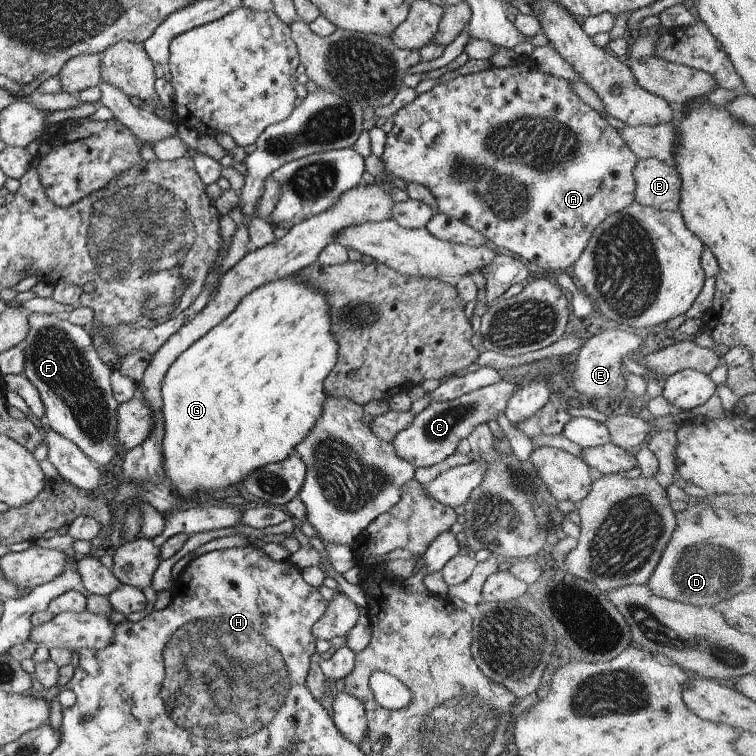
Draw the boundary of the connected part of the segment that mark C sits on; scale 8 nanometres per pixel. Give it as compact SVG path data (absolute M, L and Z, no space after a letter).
M501 379L494 384L482 387L471 393L459 396L454 400L428 405L420 414L417 414L408 426L401 430L393 439L396 454L413 464L415 469L431 467L445 461L450 454L456 452L458 442L462 438L468 438L475 426L480 423L488 423L497 420L498 414L504 412L509 398L516 389L516 383L506 382Z

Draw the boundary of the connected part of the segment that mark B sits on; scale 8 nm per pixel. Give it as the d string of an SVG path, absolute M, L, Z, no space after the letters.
M657 158L640 159L633 170L635 200L662 211L678 211L681 176L673 163Z

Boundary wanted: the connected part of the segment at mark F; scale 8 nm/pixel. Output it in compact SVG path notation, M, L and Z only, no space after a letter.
M28 312L29 331L25 338L25 376L38 389L45 406L45 416L49 425L59 435L74 441L82 452L98 466L106 466L116 454L115 434L117 429L117 408L111 387L111 367L104 364L86 327L72 324L66 317L54 313Z

